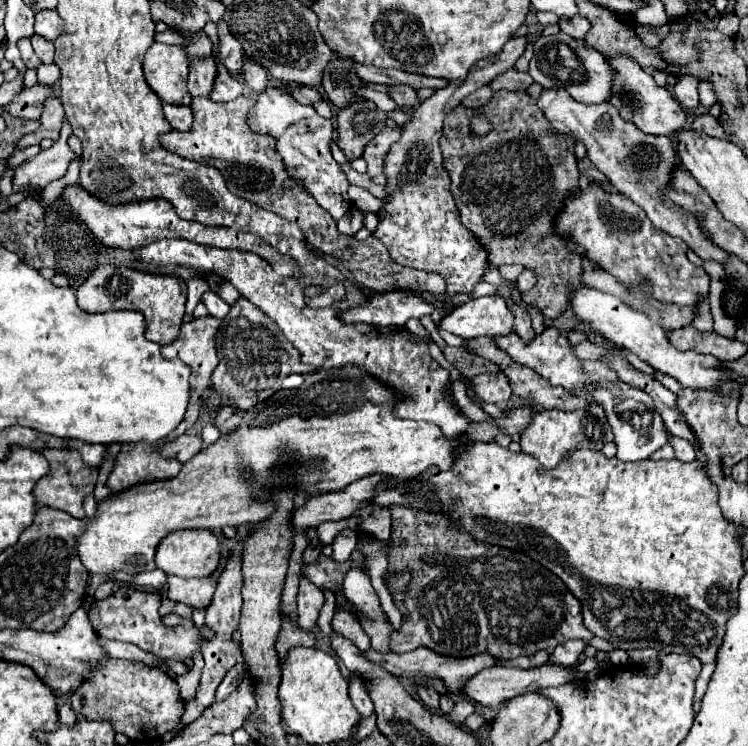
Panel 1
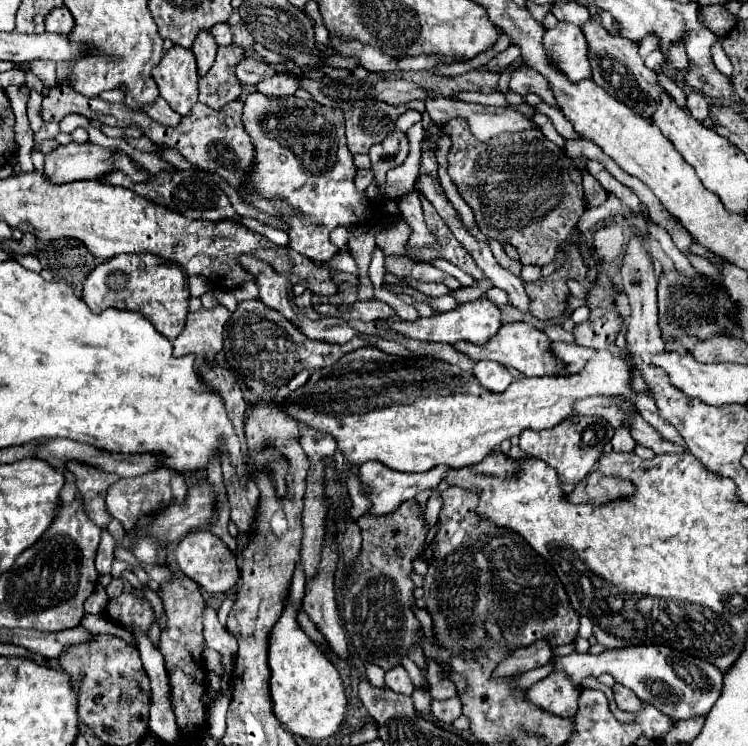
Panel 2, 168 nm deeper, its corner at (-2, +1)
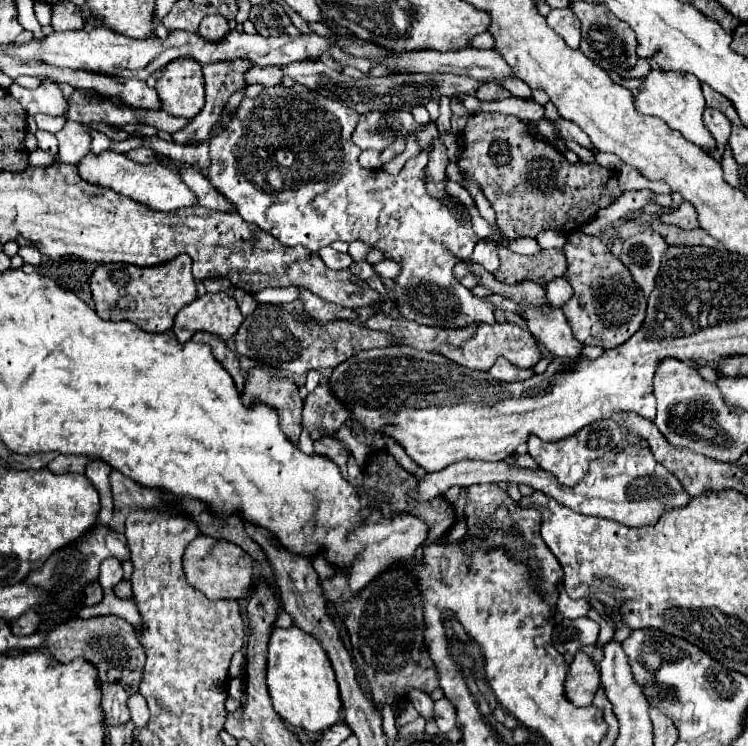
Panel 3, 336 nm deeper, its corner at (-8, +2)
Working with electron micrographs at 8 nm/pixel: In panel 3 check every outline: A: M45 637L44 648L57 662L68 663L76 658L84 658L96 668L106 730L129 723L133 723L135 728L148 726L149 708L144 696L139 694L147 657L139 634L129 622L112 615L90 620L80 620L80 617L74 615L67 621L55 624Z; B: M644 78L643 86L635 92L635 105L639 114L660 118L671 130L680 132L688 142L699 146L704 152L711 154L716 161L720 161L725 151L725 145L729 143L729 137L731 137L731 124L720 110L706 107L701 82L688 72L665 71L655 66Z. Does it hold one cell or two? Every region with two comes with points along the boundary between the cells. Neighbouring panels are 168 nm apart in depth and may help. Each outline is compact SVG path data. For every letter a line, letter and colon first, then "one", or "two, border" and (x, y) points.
A: two, border (138, 693), (134, 694), (126, 703), (131, 722)
B: two, border (705, 106), (702, 111), (702, 121), (716, 144), (716, 148), (709, 153)

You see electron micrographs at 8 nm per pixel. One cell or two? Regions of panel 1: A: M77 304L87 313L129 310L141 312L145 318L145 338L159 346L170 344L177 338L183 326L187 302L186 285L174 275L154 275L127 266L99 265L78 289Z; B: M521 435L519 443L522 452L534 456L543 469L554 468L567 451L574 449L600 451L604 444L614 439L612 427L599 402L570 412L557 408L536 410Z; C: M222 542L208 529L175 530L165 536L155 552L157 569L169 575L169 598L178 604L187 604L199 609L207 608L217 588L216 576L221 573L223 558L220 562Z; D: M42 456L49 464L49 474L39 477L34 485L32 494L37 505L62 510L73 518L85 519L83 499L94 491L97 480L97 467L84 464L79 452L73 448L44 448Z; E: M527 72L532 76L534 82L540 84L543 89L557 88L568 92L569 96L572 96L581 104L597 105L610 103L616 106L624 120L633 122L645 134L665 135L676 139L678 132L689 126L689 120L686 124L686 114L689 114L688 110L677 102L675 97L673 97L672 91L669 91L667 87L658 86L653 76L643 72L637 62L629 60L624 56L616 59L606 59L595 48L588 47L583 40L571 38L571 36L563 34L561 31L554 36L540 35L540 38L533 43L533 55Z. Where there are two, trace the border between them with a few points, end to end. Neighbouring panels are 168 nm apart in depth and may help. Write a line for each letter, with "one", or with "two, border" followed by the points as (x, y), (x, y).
A: one
B: one
C: two, border (219, 570), (216, 569), (204, 577), (196, 578), (169, 575)
D: one
E: two, border (609, 59), (608, 63), (616, 73), (612, 87), (612, 96), (609, 102)

